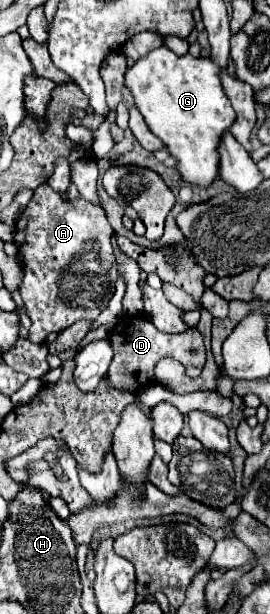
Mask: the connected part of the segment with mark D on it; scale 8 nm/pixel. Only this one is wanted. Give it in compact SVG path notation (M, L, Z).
M145 315L121 317L121 323L115 325L109 341L113 345L115 357L111 361L107 375L115 387L133 389L133 381L137 381L139 385L153 383L153 367L163 357L171 357L183 363L189 377L197 377L205 365L205 343L197 329L187 329L183 333L165 335L165 333L159 333Z

